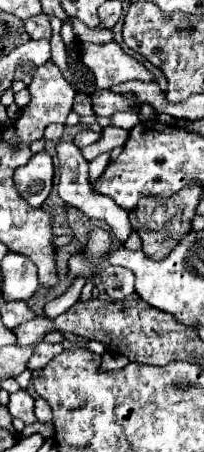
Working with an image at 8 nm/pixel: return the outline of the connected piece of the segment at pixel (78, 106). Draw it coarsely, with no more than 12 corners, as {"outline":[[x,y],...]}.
{"outline":[[77,93],[72,110],[80,116],[94,116],[91,97]]}

